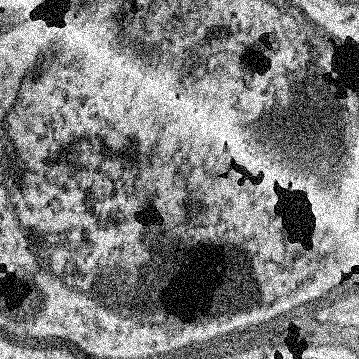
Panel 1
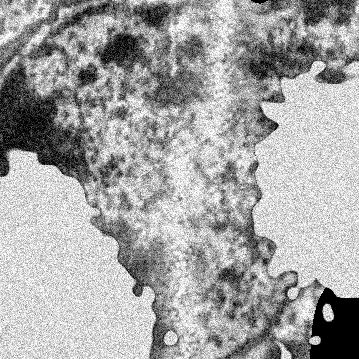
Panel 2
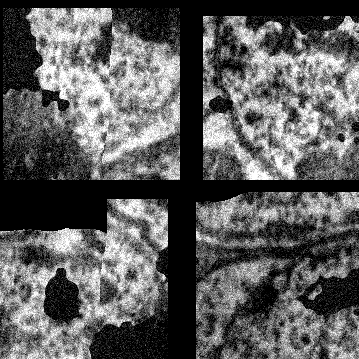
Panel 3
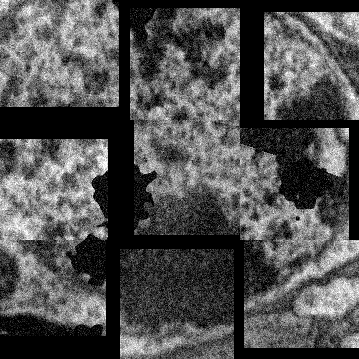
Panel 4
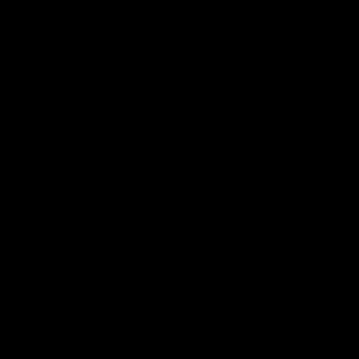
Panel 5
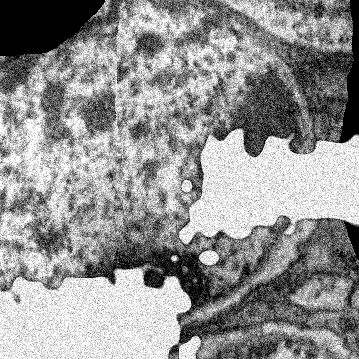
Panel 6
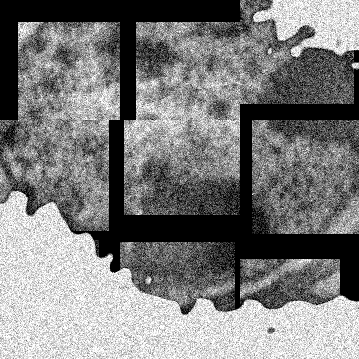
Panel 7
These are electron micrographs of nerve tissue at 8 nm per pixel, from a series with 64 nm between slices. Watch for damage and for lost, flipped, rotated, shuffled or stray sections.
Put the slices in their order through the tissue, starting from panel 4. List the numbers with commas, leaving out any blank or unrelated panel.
4, 2, 3, 1, 7, 6

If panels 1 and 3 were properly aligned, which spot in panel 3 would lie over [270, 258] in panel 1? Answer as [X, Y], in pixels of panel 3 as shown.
[95, 148]

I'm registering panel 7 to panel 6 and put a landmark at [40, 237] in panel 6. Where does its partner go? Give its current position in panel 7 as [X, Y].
[85, 142]

